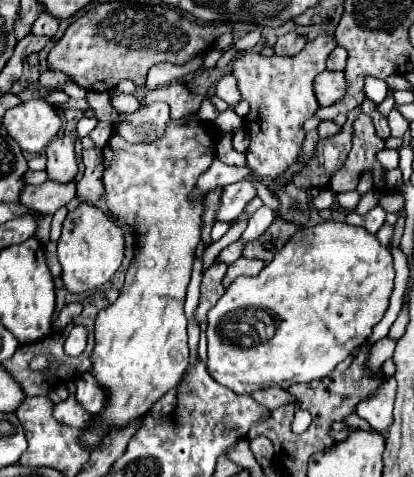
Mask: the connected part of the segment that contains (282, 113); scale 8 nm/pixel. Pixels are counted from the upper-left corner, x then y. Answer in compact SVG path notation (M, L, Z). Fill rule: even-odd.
M318 36L308 40L306 48L290 58L266 58L258 52L244 52L232 62L232 74L238 80L242 100L248 100L250 104L250 114L244 118L244 124L252 138L246 152L252 172L260 176L278 176L298 158L304 140L302 122L312 118L318 110L318 100L312 88L314 78L326 68L326 58L336 46L334 36Z

